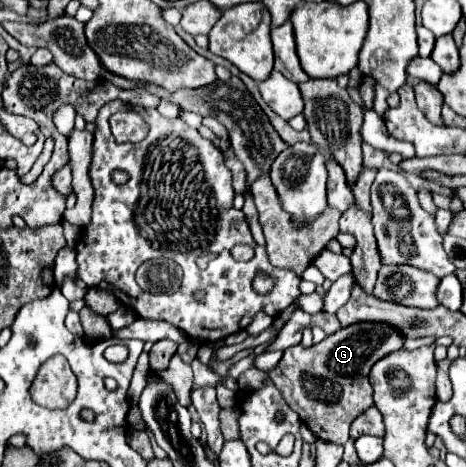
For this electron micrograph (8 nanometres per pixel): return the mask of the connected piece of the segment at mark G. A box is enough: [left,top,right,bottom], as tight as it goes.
[238,324,404,446]

